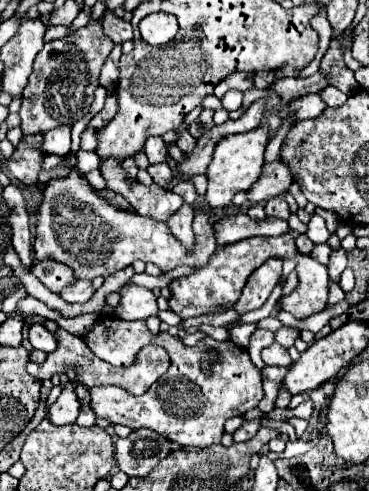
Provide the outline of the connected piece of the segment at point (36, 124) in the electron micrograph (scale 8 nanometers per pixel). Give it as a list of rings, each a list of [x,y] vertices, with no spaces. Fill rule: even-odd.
[[[96,20],[76,30],[72,36],[46,42],[34,60],[34,70],[22,92],[22,134],[32,136],[38,132],[48,132],[56,126],[72,126],[90,114],[100,68],[112,46],[112,40],[102,34]]]

